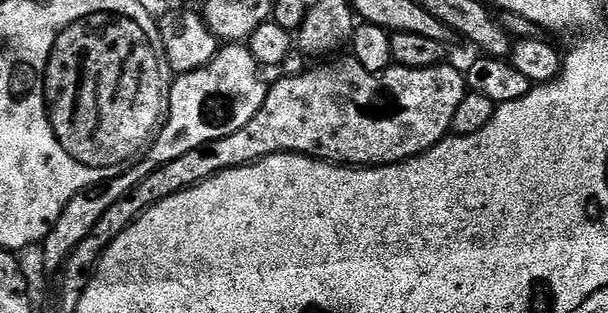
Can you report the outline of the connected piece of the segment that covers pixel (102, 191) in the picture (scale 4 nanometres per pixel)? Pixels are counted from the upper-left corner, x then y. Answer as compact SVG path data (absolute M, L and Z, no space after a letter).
M224 44L217 50L214 60L206 64L206 68L179 75L168 91L166 117L151 149L127 172L112 178L107 184L84 190L74 200L70 200L58 224L42 244L45 266L50 270L56 270L55 272L61 271L74 248L94 230L94 225L102 220L103 213L122 196L128 195L142 180L146 180L151 172L157 171L187 152L202 148L202 144L210 144L210 140L222 140L222 136L230 136L230 132L246 128L246 124L250 124L250 120L258 116L258 108L262 108L268 95L269 83L264 82L260 73L262 67L248 51L247 45Z

